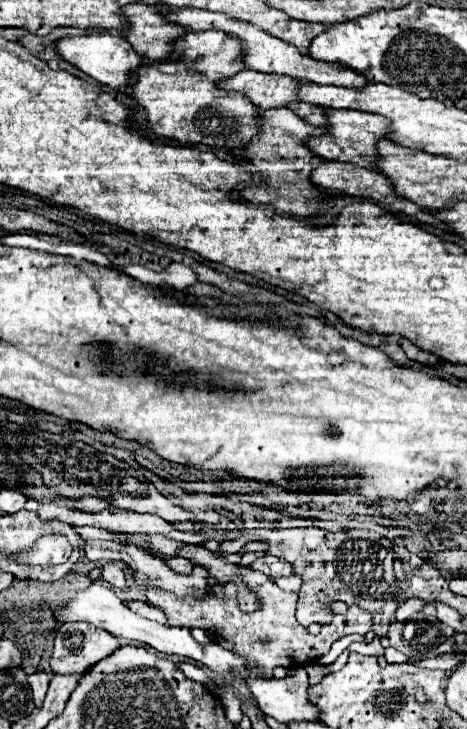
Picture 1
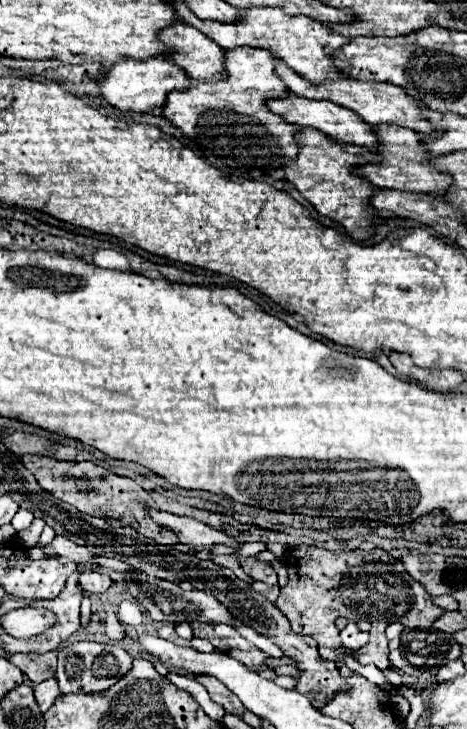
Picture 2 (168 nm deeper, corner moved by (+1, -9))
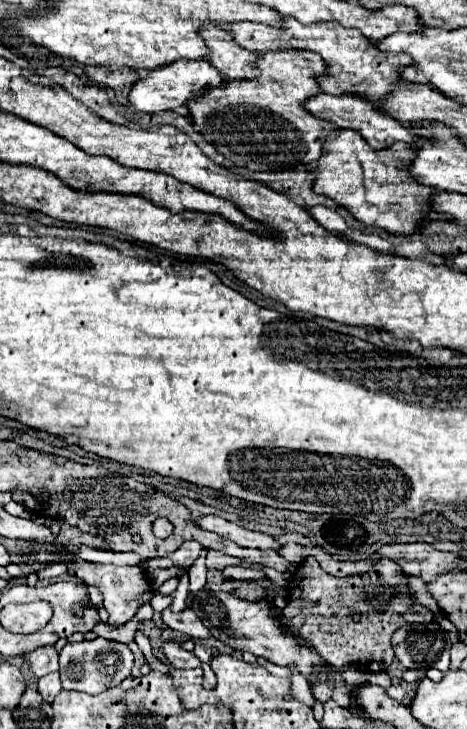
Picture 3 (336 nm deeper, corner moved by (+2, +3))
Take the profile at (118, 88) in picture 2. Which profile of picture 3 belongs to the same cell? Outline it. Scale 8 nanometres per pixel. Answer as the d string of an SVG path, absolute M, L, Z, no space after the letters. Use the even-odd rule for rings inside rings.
M178 60L174 64L168 64L168 66L162 66L162 68L156 68L156 70L148 70L134 84L134 88L128 94L128 100L138 112L146 112L146 114L168 112L168 110L176 110L178 106L186 106L188 100L200 96L208 88L224 86L224 82L226 82L226 78L206 60L200 60L200 62Z

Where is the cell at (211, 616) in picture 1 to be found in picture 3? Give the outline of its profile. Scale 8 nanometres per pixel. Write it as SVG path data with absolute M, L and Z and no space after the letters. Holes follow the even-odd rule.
M166 608L160 612L160 616L162 616L162 622L176 632L182 632L190 638L200 638L200 640L208 638L208 630L204 628L200 618L190 608L186 608L182 612L172 612L170 608Z

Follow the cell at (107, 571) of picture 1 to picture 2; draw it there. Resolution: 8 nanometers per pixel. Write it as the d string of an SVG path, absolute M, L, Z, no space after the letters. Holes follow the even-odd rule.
M84 571L79 576L79 585L90 594L102 594L111 586L112 580L107 574Z

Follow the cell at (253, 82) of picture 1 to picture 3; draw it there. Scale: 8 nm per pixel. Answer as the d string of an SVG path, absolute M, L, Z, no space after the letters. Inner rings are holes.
M320 94L314 100L308 100L304 106L310 114L332 122L336 128L352 128L352 130L360 132L360 136L364 136L364 140L368 140L368 144L372 144L372 148L376 148L376 150L388 148L388 144L394 144L398 140L410 142L410 144L416 142L416 134L412 134L406 126L402 126L396 120L388 120L388 116L380 116L380 112L376 112L376 108L372 108L372 104L368 104L366 100L360 100L360 98L354 98L354 96Z

